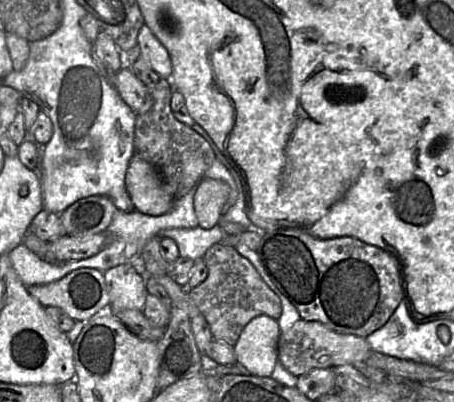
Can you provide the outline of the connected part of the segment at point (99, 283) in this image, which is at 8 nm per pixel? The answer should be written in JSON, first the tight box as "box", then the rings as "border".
{"box":[27,268,110,321],"border":[[[95,268],[73,270],[57,281],[29,286],[27,291],[44,307],[58,307],[75,321],[88,321],[94,314],[103,313],[109,309],[110,299],[103,272]]]}

